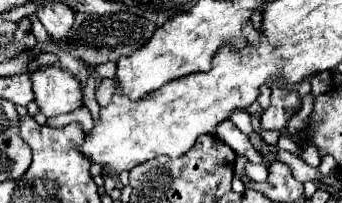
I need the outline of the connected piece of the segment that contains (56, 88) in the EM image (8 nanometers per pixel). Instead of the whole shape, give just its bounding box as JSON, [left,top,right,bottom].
[32,66,82,116]

